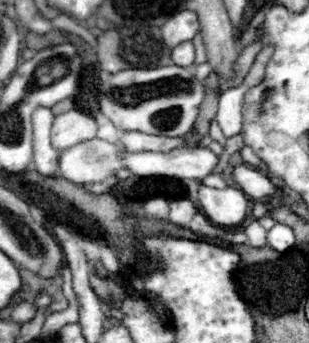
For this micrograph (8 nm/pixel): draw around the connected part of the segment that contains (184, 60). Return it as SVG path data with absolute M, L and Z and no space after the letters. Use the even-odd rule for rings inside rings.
M181 42L179 46L175 46L173 52L171 52L171 58L177 66L191 66L193 60L195 60L193 42Z

